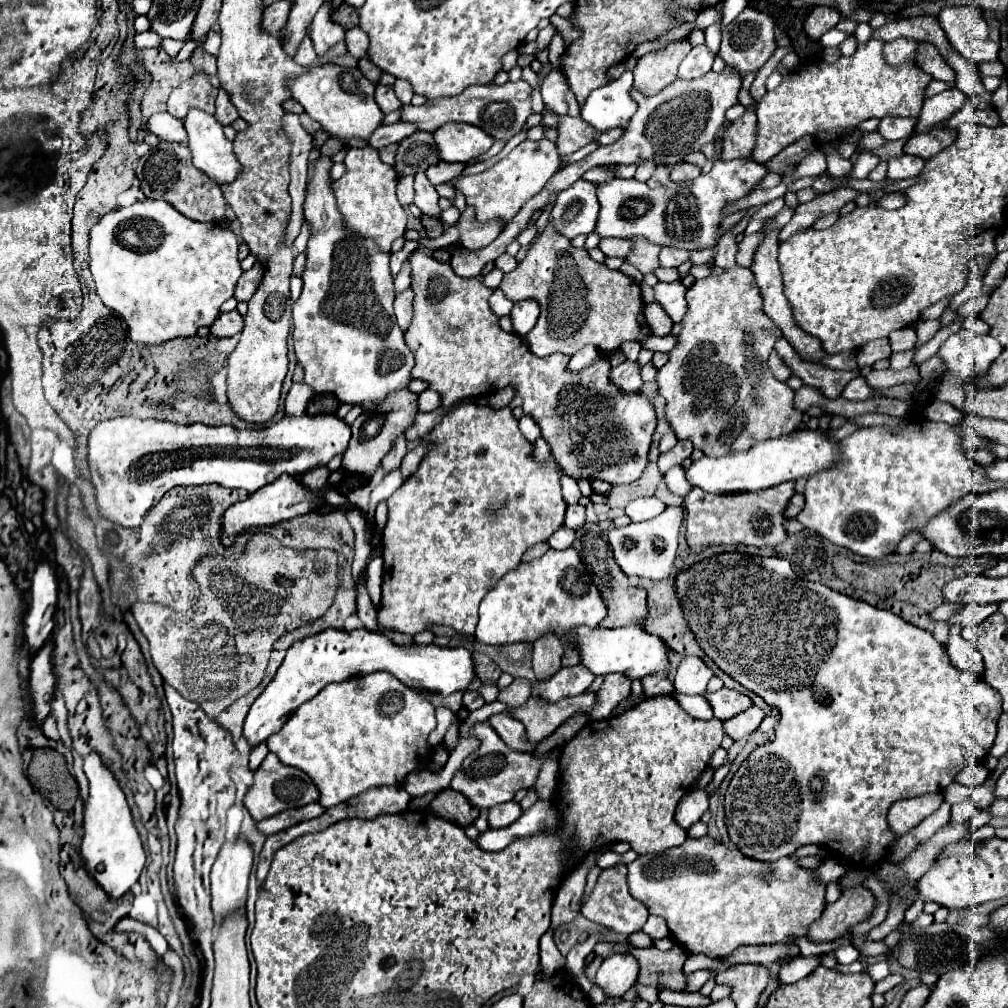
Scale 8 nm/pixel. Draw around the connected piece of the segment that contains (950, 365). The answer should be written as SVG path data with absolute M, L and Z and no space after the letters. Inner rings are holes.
M966 328L952 334L938 350L938 356L960 384L970 382L974 372L988 372L990 364L1000 356L1002 346L988 334L974 334Z

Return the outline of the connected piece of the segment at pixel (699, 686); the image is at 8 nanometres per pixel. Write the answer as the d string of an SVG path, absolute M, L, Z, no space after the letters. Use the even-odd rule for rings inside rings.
M684 656L678 664L674 688L680 694L704 694L706 684L712 678L712 670L698 656Z

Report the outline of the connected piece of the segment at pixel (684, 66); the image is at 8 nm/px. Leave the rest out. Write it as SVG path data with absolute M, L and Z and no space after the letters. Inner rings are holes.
M694 46L688 56L682 60L680 70L678 70L678 78L684 80L692 80L696 76L704 76L706 72L712 70L712 62L714 62L714 54L708 50L708 46Z

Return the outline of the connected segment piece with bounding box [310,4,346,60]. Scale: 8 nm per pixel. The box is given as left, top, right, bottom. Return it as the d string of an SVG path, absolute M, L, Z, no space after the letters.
M324 4L324 6L318 10L318 14L314 16L312 28L314 28L314 30L312 30L312 36L310 36L310 38L312 38L314 50L316 50L316 54L318 54L318 60L324 58L326 52L328 52L332 46L336 46L338 42L344 42L346 30L330 20L330 8L328 8L326 4Z

